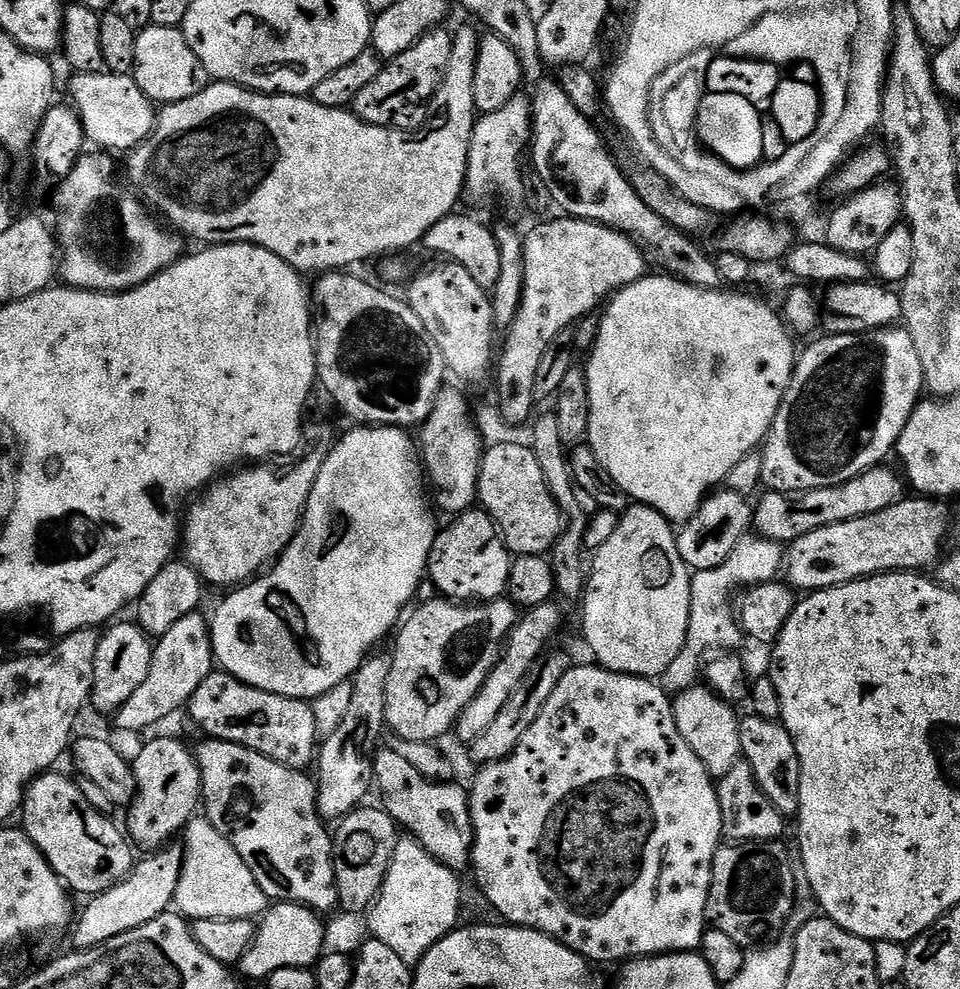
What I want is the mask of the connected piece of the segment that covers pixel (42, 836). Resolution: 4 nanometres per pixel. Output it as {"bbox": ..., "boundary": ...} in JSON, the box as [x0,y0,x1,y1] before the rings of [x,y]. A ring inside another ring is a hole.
{"bbox":[22,770,134,898],"boundary":[[[49,770],[29,784],[22,805],[22,817],[24,816],[22,830],[30,838],[30,842],[38,846],[46,862],[50,862],[52,869],[60,875],[60,879],[73,893],[81,892],[84,898],[91,898],[97,896],[99,892],[110,890],[119,880],[127,878],[134,863],[134,855],[132,856],[134,848],[129,837],[122,831],[121,825],[119,828],[115,824],[115,819],[103,816],[86,802],[86,797],[75,779],[71,780],[70,777],[56,771],[60,770]]]}

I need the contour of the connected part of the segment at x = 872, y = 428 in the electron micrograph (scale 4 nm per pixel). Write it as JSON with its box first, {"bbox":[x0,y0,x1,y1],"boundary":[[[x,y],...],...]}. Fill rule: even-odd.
{"bbox":[760,326,924,492],"boundary":[[[893,326],[891,328],[876,328],[873,332],[855,332],[845,336],[835,334],[821,335],[821,340],[816,340],[808,349],[799,353],[796,369],[792,371],[792,381],[784,395],[782,406],[770,426],[768,436],[762,445],[760,457],[762,458],[761,485],[769,492],[801,492],[802,490],[814,490],[826,486],[838,486],[842,482],[852,480],[855,476],[862,475],[866,470],[883,465],[887,456],[893,455],[898,438],[910,422],[910,414],[914,414],[916,405],[922,399],[924,387],[924,371],[922,370],[922,358],[918,358],[918,346],[914,346],[914,338],[910,336],[907,328]]]}

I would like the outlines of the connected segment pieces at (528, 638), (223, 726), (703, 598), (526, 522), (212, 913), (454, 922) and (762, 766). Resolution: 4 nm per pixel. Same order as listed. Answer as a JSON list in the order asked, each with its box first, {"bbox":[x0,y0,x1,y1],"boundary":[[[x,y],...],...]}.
[{"bbox":[454,602,564,746],"boundary":[[[556,602],[527,609],[517,619],[516,625],[512,627],[512,632],[504,645],[500,661],[490,670],[482,690],[478,690],[478,694],[474,694],[470,706],[466,706],[466,710],[462,710],[462,714],[456,719],[454,736],[457,736],[464,746],[472,745],[474,738],[479,738],[494,723],[494,717],[502,711],[502,706],[506,706],[506,698],[510,698],[510,694],[516,689],[518,682],[522,682],[522,678],[526,678],[526,670],[530,670],[532,663],[544,655],[546,649],[551,645],[548,643],[559,634],[563,624],[564,612],[556,605]]]},{"bbox":[186,670,321,772],"boundary":[[[214,670],[194,690],[186,715],[204,731],[205,737],[241,744],[299,772],[311,769],[318,756],[321,734],[309,701],[258,690],[223,670]]]},{"bbox":[662,534,786,694],"boundary":[[[749,534],[738,542],[738,546],[734,546],[734,550],[730,550],[730,558],[726,558],[722,566],[691,573],[688,637],[681,652],[664,672],[662,687],[665,692],[675,694],[697,687],[699,680],[696,679],[699,676],[701,679],[702,669],[709,657],[736,650],[740,643],[745,643],[746,637],[734,611],[734,593],[754,584],[773,583],[779,572],[781,575],[785,564],[786,552],[780,544],[764,536]]]},{"bbox":[478,443,565,556],"boundary":[[[527,443],[496,444],[485,451],[478,478],[478,504],[500,529],[509,552],[516,556],[551,553],[564,533],[565,518],[552,497],[538,458]]]},{"bbox":[174,814,268,921],"boundary":[[[197,814],[188,822],[182,833],[184,865],[178,878],[178,890],[174,908],[179,915],[189,921],[202,918],[259,918],[268,911],[268,895],[254,882],[250,866],[242,862],[242,854],[230,846],[230,842],[208,820],[207,816]]]},{"bbox":[366,839,461,966],"boundary":[[[397,839],[386,878],[366,913],[371,939],[390,946],[390,950],[394,950],[394,954],[409,966],[419,964],[443,936],[449,936],[461,923],[460,879],[452,869],[433,858],[418,841]]]},{"bbox":[740,714,800,818],"boundary":[[[753,714],[747,716],[740,722],[742,758],[754,770],[754,778],[762,794],[774,802],[776,809],[785,818],[795,817],[800,810],[800,759],[794,738],[790,738],[786,726],[779,719],[771,720]]]}]

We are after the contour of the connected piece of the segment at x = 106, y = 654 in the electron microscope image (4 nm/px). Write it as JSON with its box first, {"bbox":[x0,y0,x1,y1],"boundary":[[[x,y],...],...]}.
{"bbox":[90,622,153,714],"boundary":[[[135,622],[129,624],[113,623],[111,627],[101,635],[98,642],[98,650],[94,658],[94,682],[90,697],[91,707],[96,707],[100,712],[115,714],[120,707],[146,682],[146,674],[150,674],[150,662],[152,661],[153,641],[148,633],[140,629]]]}

